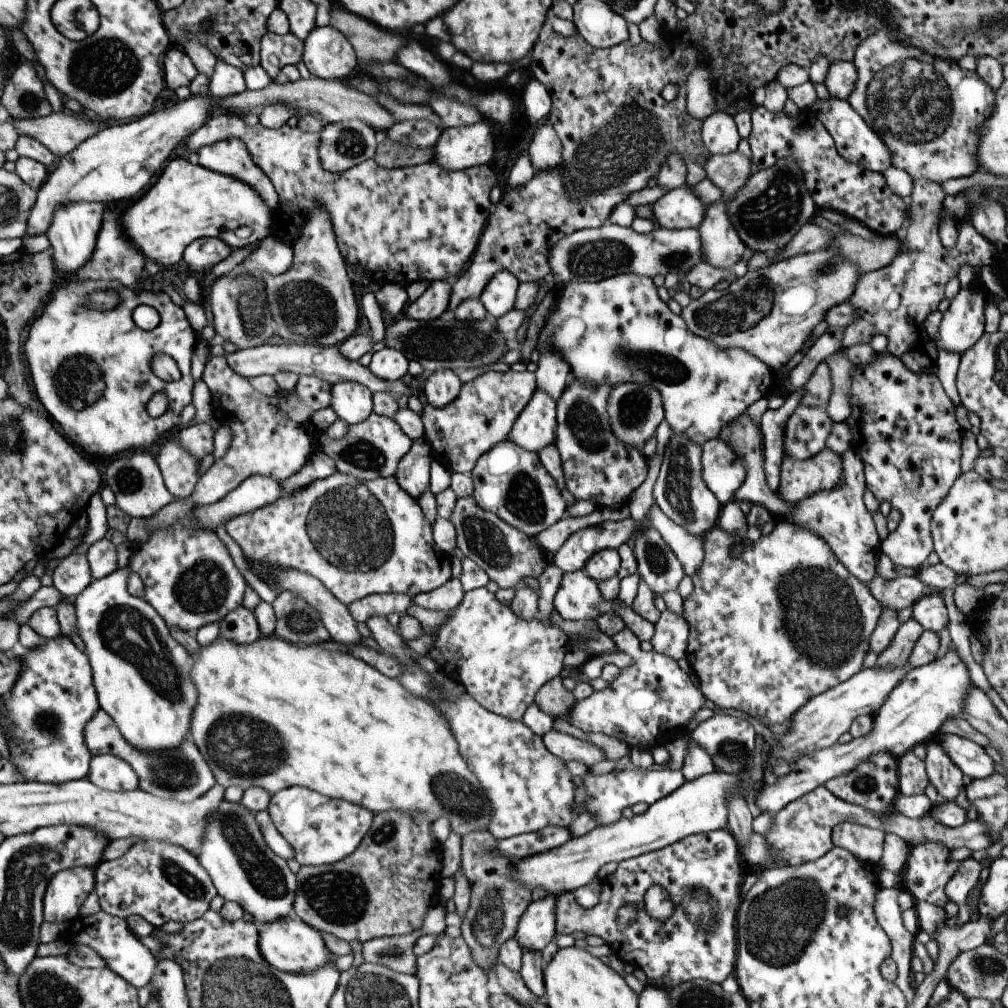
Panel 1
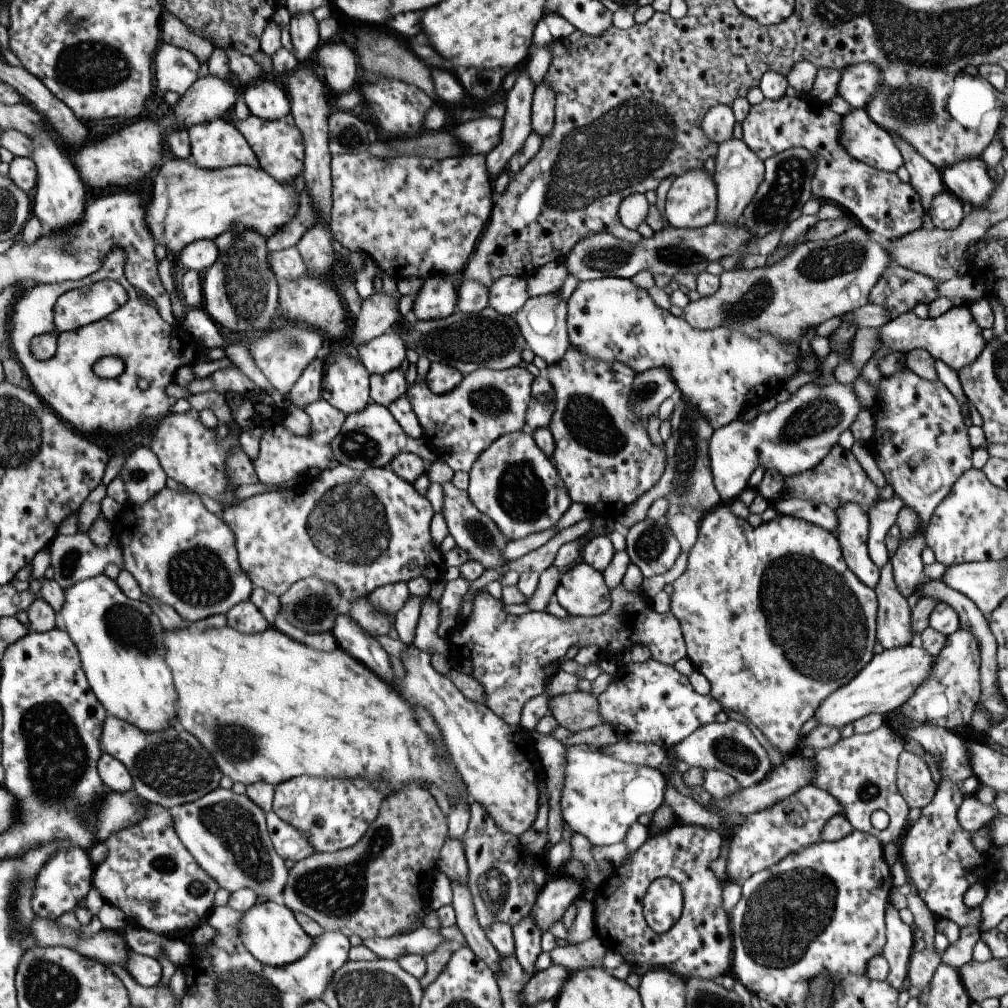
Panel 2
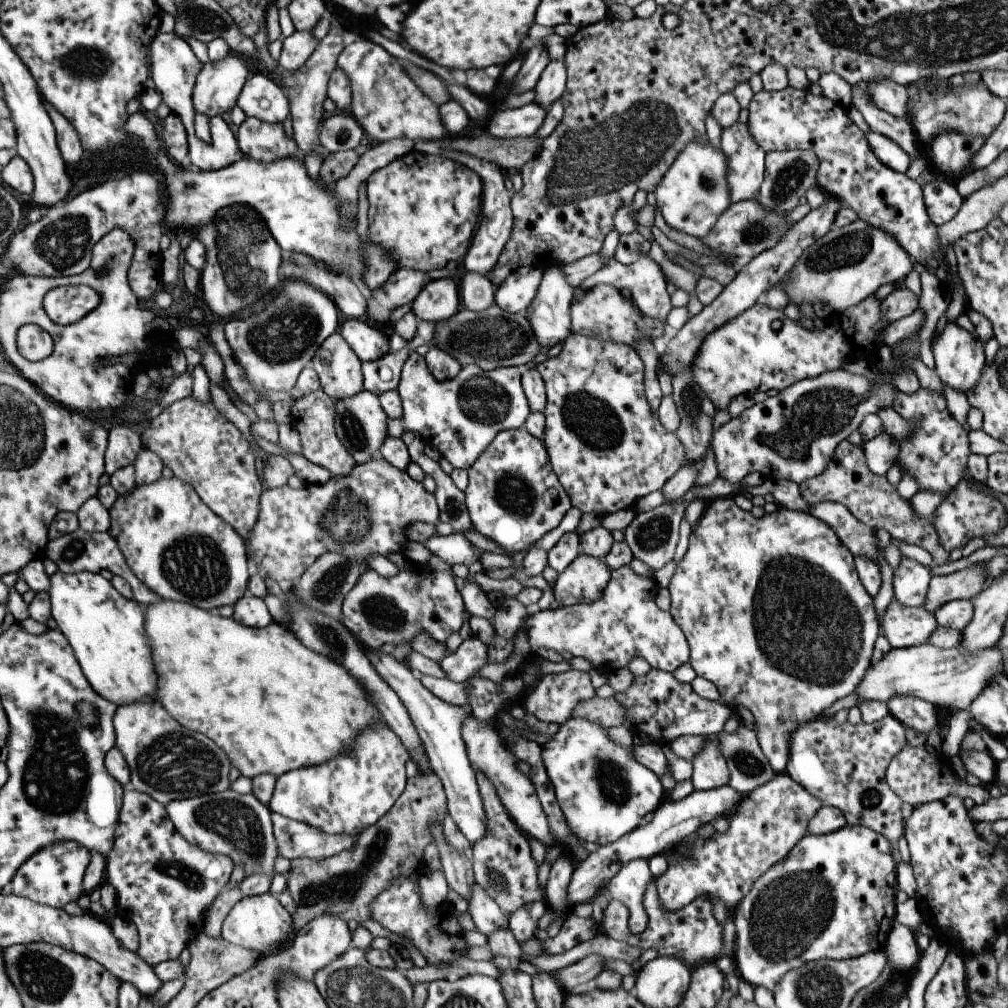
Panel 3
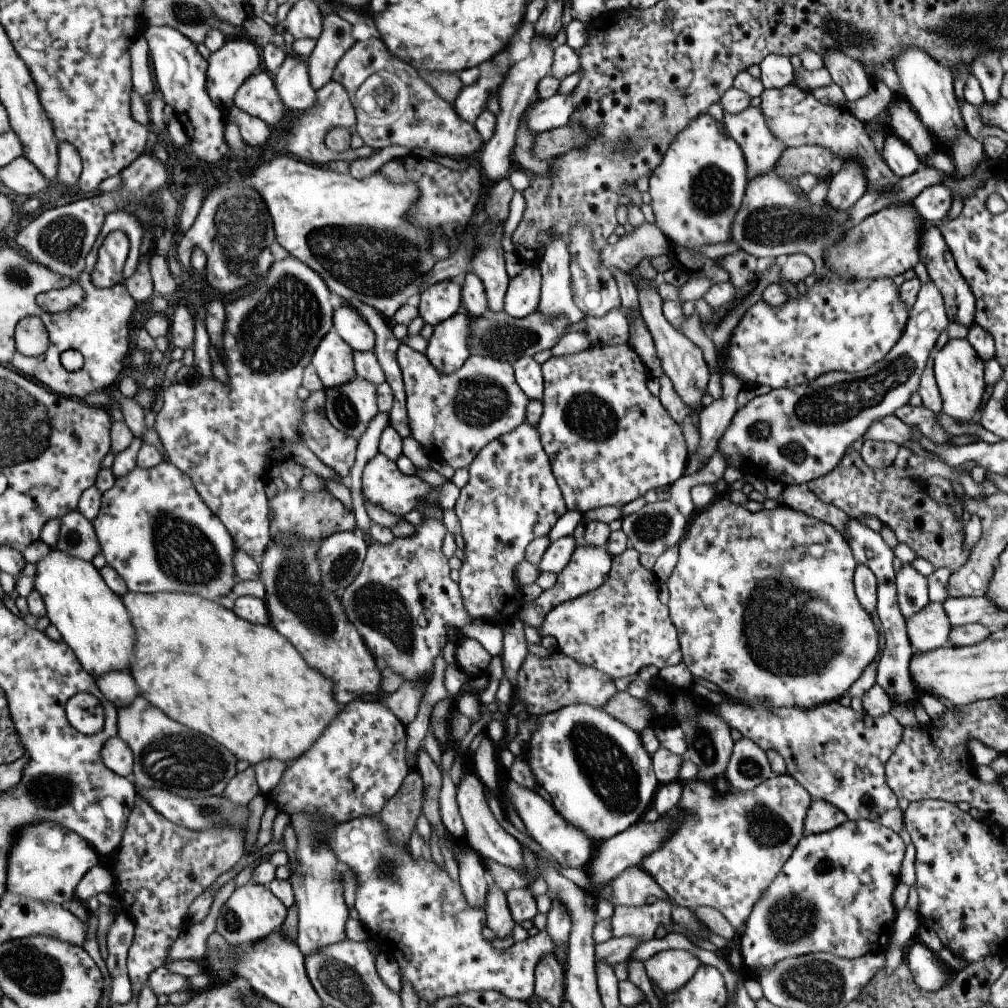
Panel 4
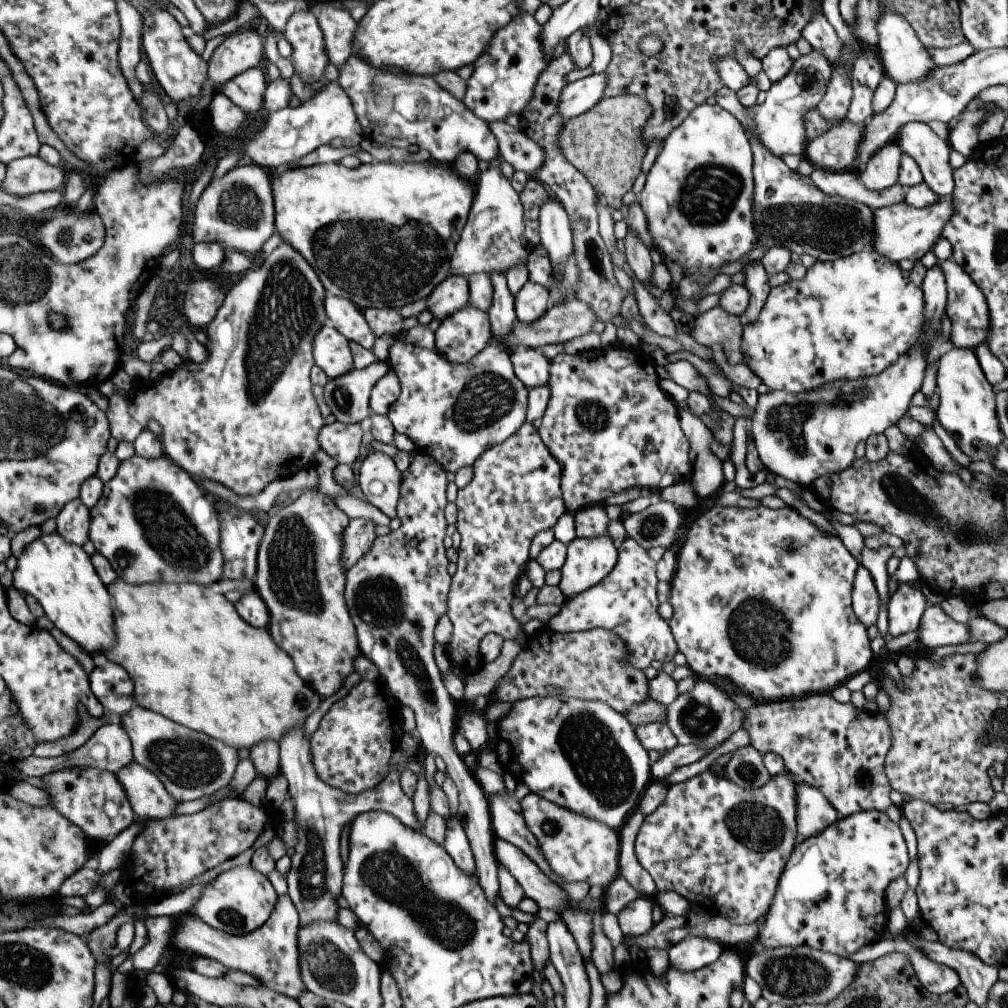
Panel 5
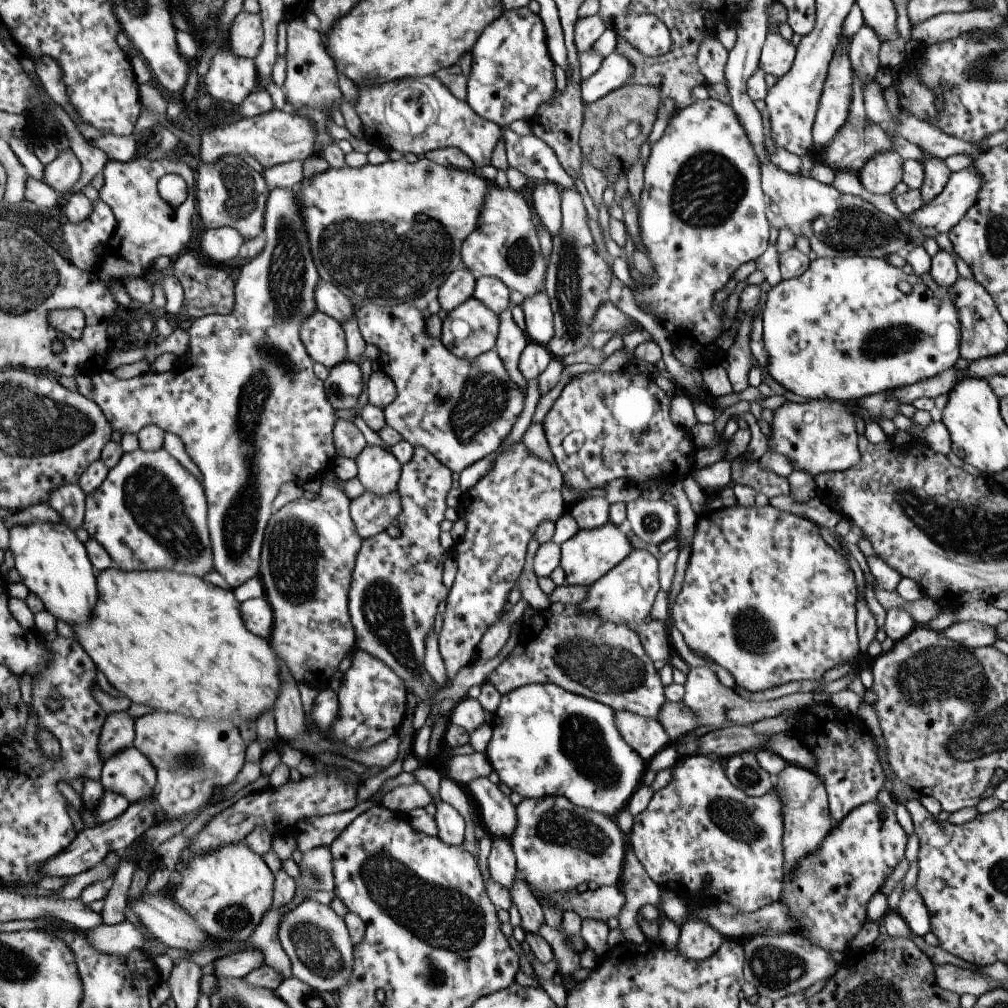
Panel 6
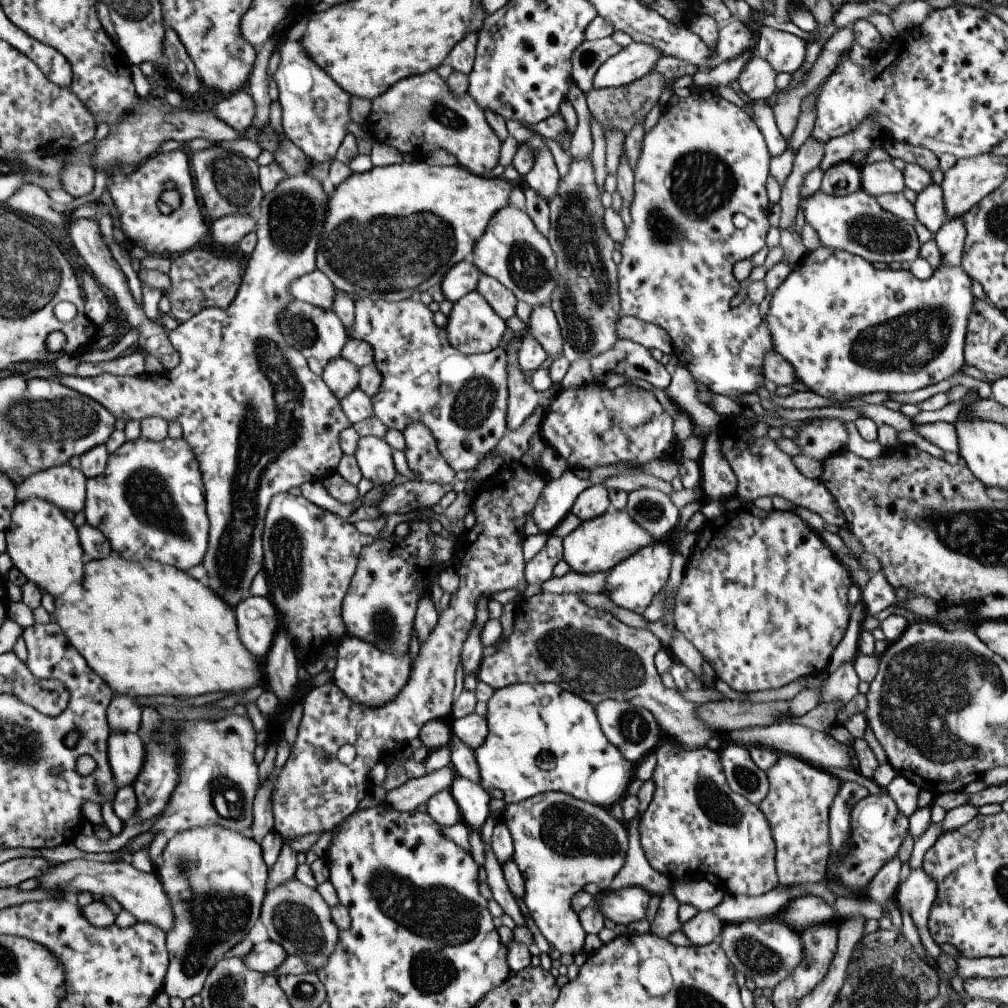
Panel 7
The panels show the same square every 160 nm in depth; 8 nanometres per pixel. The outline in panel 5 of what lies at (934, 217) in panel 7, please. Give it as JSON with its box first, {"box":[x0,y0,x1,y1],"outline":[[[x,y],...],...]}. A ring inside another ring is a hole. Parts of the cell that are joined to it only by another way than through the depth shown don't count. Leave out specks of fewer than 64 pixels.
{"box":[894,121,954,197],"outline":[[[911,121],[899,127],[894,139],[898,148],[907,156],[910,156],[919,167],[922,174],[922,181],[939,197],[943,194],[952,194],[954,182],[952,179],[952,169],[949,167],[947,155],[950,146],[947,141],[939,138],[931,131],[927,123]]]}

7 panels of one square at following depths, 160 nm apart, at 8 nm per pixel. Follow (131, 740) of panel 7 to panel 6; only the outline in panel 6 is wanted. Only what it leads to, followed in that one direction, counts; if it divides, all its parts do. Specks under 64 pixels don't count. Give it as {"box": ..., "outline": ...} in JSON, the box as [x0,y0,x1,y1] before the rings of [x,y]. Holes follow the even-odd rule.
{"box":[98,746,155,804],"outline":[[[133,746],[103,762],[98,780],[103,791],[120,794],[130,804],[149,799],[155,794],[155,769]]]}

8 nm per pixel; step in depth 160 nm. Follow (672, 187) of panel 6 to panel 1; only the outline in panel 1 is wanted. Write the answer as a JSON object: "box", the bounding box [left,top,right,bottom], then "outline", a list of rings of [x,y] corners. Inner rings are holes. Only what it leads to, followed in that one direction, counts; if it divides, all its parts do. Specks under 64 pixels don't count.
{"box":[650,185,705,229],"outline":[[[683,185],[668,190],[650,204],[656,224],[662,229],[696,229],[705,214],[701,201]]]}

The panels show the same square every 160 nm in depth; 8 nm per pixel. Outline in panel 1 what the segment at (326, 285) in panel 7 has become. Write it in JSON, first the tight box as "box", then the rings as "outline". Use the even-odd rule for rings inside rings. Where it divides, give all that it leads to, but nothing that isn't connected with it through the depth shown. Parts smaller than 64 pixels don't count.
{"box":[367,348,407,381],"outline":[[[383,348],[372,354],[367,368],[377,378],[396,381],[407,373],[407,362],[401,351]]]}

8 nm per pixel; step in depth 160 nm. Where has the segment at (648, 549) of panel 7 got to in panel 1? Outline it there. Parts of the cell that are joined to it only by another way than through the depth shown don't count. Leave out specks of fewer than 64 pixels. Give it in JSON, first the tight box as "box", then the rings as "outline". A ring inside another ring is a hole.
{"box":[425,585,688,721],"outline":[[[481,585],[464,592],[452,615],[447,616],[432,634],[432,646],[425,656],[435,662],[438,671],[462,684],[464,692],[487,712],[521,721],[525,709],[533,703],[537,689],[557,677],[562,669],[563,654],[572,648],[568,636],[555,625],[543,626],[534,618],[530,621],[518,619],[507,605],[502,605]],[[669,608],[660,612],[660,617],[654,623],[654,633],[649,642],[657,654],[664,654],[677,660],[685,656],[688,626],[683,617],[667,611]]]}

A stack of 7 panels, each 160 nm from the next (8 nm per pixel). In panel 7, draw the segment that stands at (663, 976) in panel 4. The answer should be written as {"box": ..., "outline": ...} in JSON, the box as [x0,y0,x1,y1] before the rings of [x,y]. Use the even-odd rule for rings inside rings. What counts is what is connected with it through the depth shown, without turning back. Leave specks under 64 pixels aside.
{"box":[680,910,722,946],"outline":[[[699,910],[695,916],[682,919],[680,932],[695,946],[706,946],[717,941],[721,934],[722,923],[713,912]]]}

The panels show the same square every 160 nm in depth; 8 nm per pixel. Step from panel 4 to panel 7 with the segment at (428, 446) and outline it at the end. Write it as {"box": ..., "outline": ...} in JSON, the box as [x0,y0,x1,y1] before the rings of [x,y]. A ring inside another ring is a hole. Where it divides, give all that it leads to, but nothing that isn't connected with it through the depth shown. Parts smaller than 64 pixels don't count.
{"box":[346,294,507,472],"outline":[[[408,294],[405,299],[401,301],[385,302],[385,300],[368,300],[367,298],[354,298],[353,299],[354,310],[353,310],[353,326],[351,330],[346,332],[349,339],[358,339],[367,342],[372,349],[372,360],[375,369],[380,373],[381,384],[379,384],[379,390],[377,394],[371,396],[370,402],[373,410],[374,417],[376,417],[386,428],[391,428],[392,430],[397,430],[399,433],[405,428],[405,424],[409,422],[421,422],[423,426],[427,426],[427,430],[433,434],[433,439],[435,440],[437,450],[445,463],[456,472],[467,472],[473,471],[477,464],[480,464],[489,455],[491,450],[496,446],[496,444],[501,440],[501,438],[507,434],[505,426],[505,412],[507,403],[507,390],[506,390],[506,380],[507,380],[507,358],[506,353],[501,347],[493,348],[487,353],[476,353],[476,354],[463,354],[459,350],[455,350],[447,336],[445,335],[445,330],[437,328],[433,324],[433,313],[424,306],[420,301],[412,300]]]}

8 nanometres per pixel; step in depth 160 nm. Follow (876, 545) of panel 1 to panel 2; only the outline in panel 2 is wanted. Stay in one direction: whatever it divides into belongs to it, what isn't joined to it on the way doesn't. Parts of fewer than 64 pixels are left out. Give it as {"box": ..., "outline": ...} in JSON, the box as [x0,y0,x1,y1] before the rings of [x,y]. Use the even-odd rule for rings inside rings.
{"box":[834,503,880,588],"outline":[[[855,503],[837,505],[834,510],[837,539],[847,568],[869,588],[874,588],[880,577],[878,566],[869,558],[866,542],[868,539],[868,516]]]}

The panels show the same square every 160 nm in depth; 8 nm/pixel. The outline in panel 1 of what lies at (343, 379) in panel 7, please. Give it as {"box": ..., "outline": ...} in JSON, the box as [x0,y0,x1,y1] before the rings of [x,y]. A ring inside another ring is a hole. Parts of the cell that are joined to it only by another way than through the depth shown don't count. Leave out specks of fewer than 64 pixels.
{"box":[321,413,412,482],"outline":[[[371,413],[364,421],[356,425],[348,425],[346,435],[339,440],[323,440],[321,436],[321,452],[333,460],[336,470],[344,475],[353,476],[363,482],[375,477],[393,477],[396,466],[409,452],[412,440],[390,418]]]}

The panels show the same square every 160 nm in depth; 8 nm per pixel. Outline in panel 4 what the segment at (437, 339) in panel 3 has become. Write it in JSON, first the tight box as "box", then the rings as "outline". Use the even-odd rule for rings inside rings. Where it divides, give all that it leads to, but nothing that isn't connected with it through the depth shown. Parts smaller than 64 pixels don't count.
{"box":[468,308,568,364],"outline":[[[487,308],[481,316],[471,317],[468,326],[470,356],[492,357],[512,364],[521,357],[532,357],[541,351],[548,351],[559,340],[568,325],[565,317],[549,319],[539,311],[533,311],[521,318],[513,318],[503,310],[493,312]]]}

